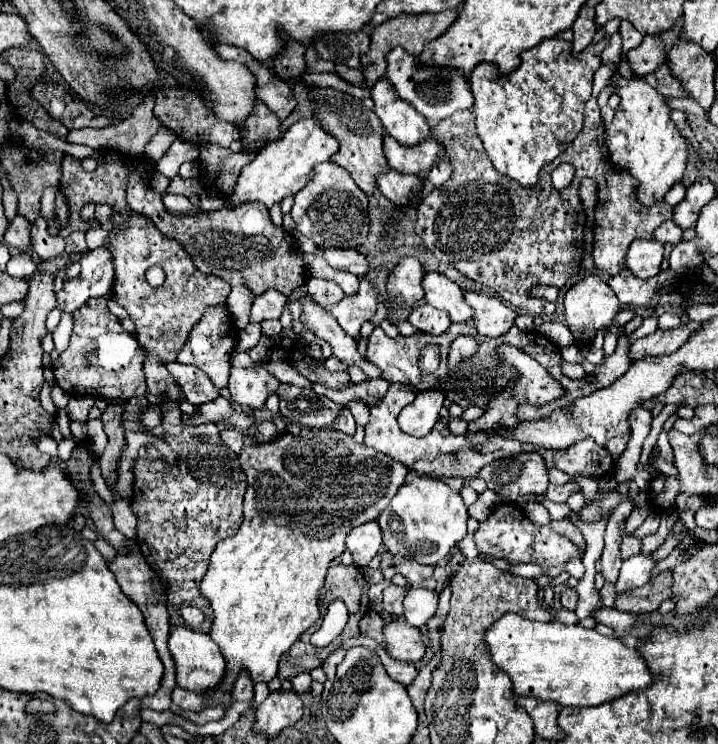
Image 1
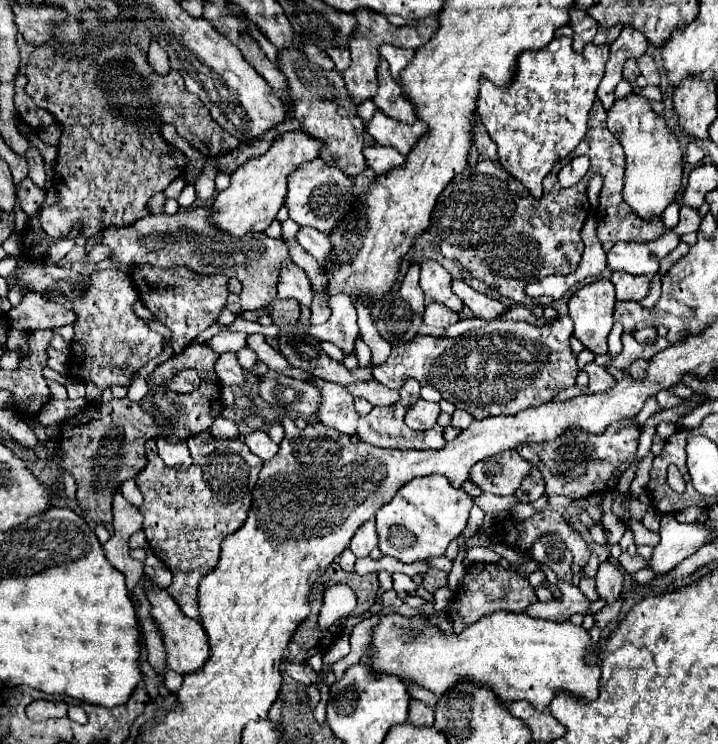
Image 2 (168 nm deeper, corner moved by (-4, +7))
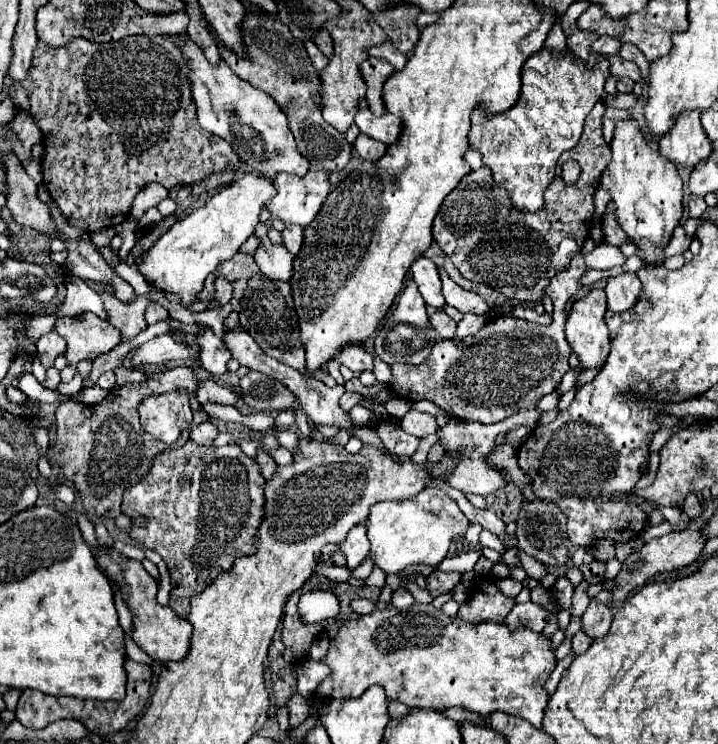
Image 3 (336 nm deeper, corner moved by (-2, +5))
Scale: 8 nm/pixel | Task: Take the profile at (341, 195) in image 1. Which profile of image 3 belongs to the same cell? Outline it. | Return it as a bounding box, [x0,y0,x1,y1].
[266,170,330,226]

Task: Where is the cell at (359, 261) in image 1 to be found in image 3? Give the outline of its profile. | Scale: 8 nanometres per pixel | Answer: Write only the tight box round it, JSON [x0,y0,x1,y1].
[282,224,302,254]

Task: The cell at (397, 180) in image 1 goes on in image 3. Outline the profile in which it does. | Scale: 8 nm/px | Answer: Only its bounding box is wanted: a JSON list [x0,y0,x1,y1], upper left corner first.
[354,134,386,162]

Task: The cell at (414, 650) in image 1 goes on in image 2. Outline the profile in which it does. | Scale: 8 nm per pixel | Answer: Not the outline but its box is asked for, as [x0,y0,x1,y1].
[372,612,600,710]

